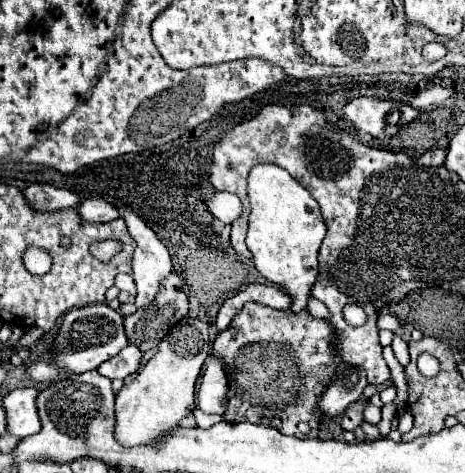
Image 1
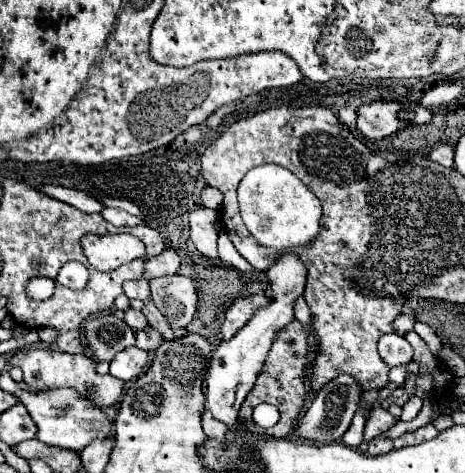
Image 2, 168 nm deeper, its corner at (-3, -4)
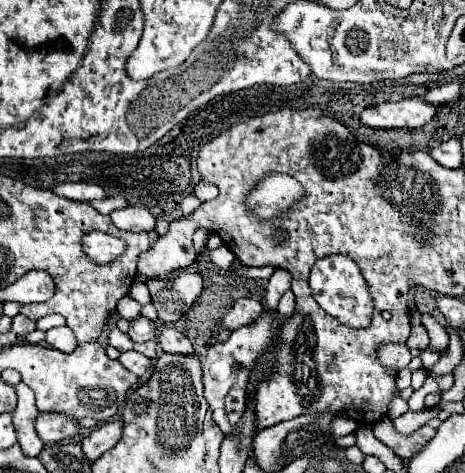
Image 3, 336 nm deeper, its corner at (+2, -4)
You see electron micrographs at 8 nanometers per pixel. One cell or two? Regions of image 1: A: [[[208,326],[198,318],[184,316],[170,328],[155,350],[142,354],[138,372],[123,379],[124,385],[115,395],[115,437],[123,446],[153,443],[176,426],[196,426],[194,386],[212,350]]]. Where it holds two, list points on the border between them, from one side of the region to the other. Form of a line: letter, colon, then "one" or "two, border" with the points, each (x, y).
A: one

